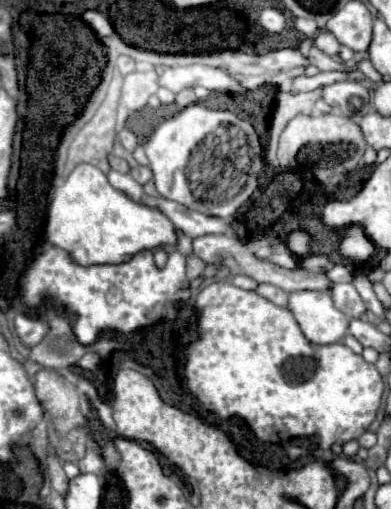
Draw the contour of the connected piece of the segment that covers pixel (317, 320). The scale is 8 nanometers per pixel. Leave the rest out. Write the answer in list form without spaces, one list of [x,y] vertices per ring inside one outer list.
[[[324,291],[290,293],[288,309],[312,343],[338,343],[348,331],[348,317],[334,307],[332,297]]]

